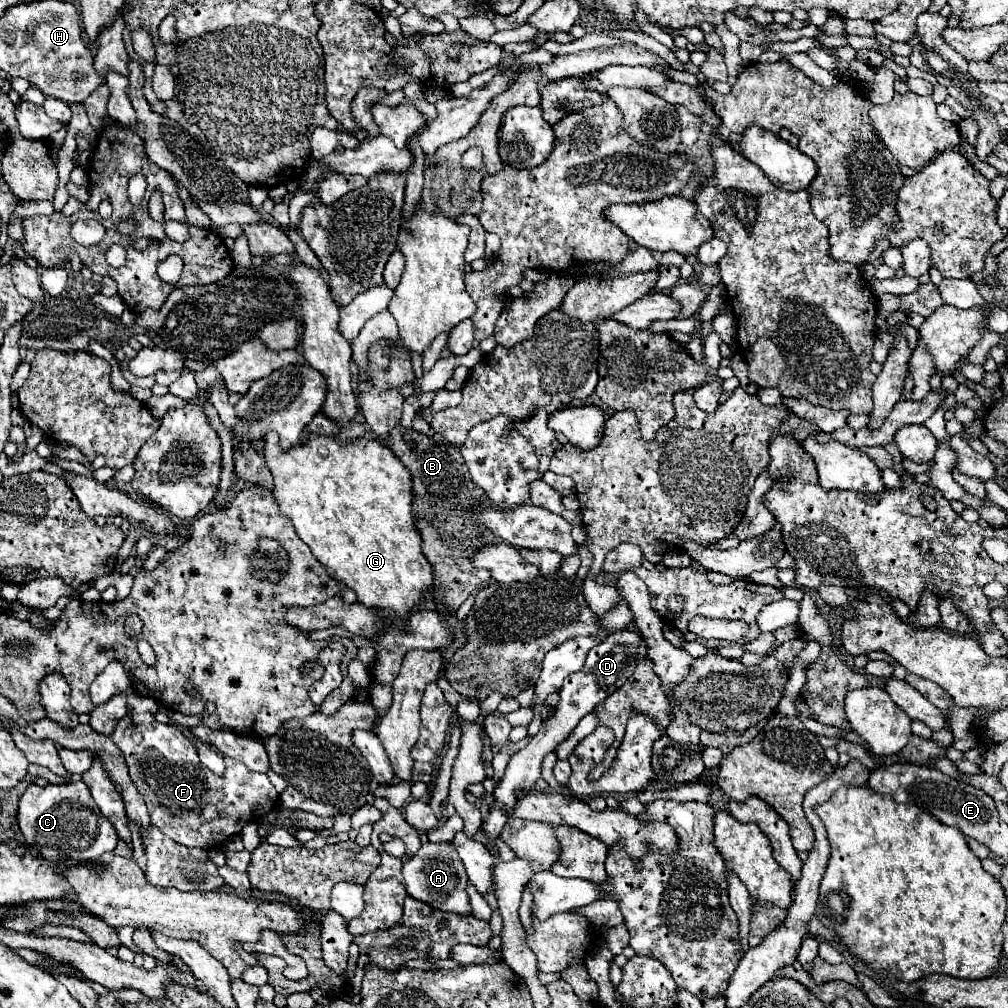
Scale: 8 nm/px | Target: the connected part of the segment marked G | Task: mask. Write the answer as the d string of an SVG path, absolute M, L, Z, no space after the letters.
M269 433L265 435L263 439L263 459L265 459L265 465L269 467L271 475L273 475L273 497L275 497L275 503L277 507L281 509L281 513L285 513L285 517L291 519L297 535L311 547L313 555L319 559L319 563L327 569L329 577L337 579L337 581L343 581L349 589L353 589L359 597L359 603L365 605L365 607L381 607L381 609L393 609L399 617L407 615L409 611L413 611L419 603L419 599L423 597L425 591L431 589L431 583L433 583L433 573L431 573L431 565L427 563L427 559L423 557L421 553L421 537L419 533L415 531L415 525L413 525L413 511L411 511L411 475L407 471L407 467L403 467L403 463L393 455L389 453L389 449L379 443L379 441L373 441L373 439L355 439L355 441L349 441L349 443L337 443L335 437L331 435L313 435L309 437L309 443L299 443L287 451L281 449L279 445L279 439L277 439L277 433Z

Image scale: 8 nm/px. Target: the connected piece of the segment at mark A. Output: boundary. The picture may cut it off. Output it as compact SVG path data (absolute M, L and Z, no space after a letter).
M441 843L441 845L421 845L421 849L403 865L403 877L407 885L407 893L413 895L415 899L421 899L435 909L449 911L449 913L459 913L459 915L469 915L469 897L465 893L467 885L467 873L457 857L457 851L453 849L451 843Z

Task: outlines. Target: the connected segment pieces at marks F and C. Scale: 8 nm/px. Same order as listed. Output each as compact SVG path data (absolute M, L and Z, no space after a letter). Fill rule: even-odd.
M153 713L125 715L117 723L111 739L127 759L129 775L147 803L151 821L167 837L185 847L215 849L229 837L239 835L245 823L257 823L275 809L279 801L279 793L269 777L265 773L251 771L239 759L223 757L227 767L223 777L203 767L195 745L185 737L185 733L173 723L159 723ZM207 803L215 803L219 809L219 817L209 823L199 819L199 811Z
M83 781L63 785L29 785L19 799L17 823L31 845L31 849L47 861L99 861L103 853L117 847L117 831L109 819L105 819L99 807L89 795L89 787Z

